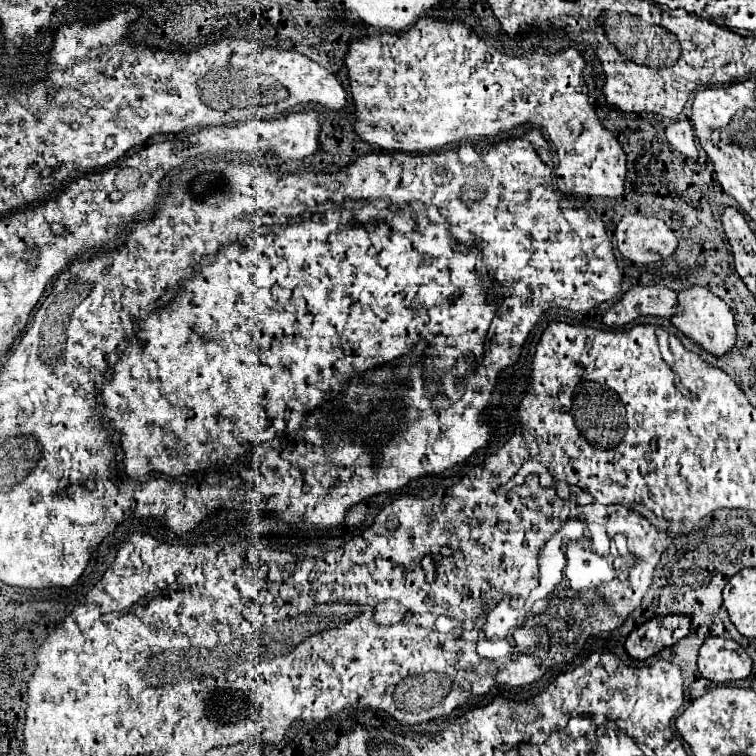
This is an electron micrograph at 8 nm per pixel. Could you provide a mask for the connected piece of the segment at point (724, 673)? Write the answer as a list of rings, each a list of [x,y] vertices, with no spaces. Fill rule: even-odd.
[[[710,636],[700,648],[698,668],[710,682],[744,680],[752,674],[752,658],[736,640]]]

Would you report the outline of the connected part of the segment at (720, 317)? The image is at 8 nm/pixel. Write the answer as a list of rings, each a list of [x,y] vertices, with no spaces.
[[[700,286],[686,288],[678,294],[678,312],[670,322],[712,356],[726,356],[736,344],[736,324],[728,304]]]

